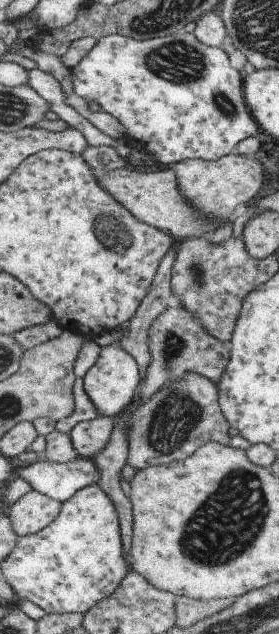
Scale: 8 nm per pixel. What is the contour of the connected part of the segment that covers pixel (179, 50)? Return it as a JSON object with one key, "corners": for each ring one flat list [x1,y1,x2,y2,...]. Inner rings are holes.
{"corners":[[183,30,174,35,155,37,154,39,144,41,138,41,119,33,107,35,101,40,98,40,95,46,73,67,72,81,74,84,74,92,77,96,83,98,87,104,89,104,89,101,99,103,103,112,111,114,123,124,126,129,124,138,127,142,131,142,134,146,140,146,145,149,155,156,158,162,165,164,165,166,169,166,169,164,176,165,191,159,218,161,225,155,233,153,239,143,242,143,245,139,257,136,257,134,261,132,261,129,263,129,259,126,257,120,253,120,252,112,249,112,249,108,247,108,247,104,245,104,246,96,243,96,243,76,241,76,239,70,235,70,235,68,231,66,229,51,205,44,202,40,199,40,199,37,194,32,189,33]]}

